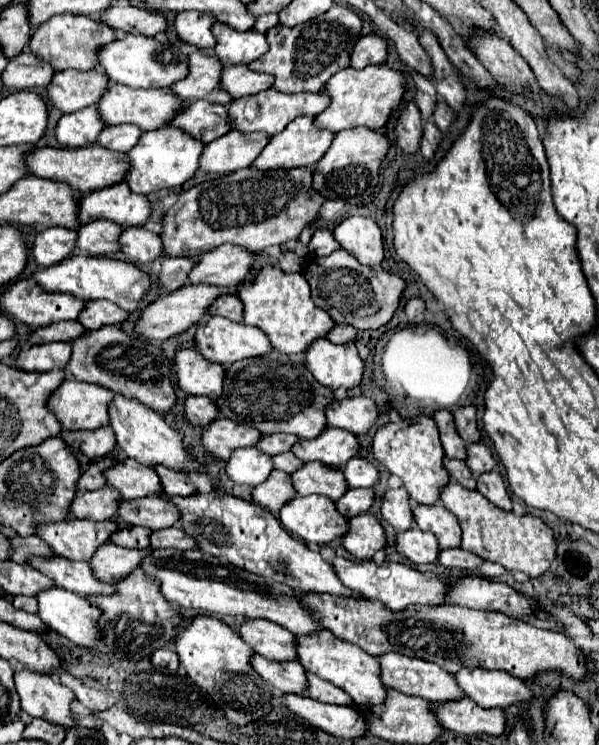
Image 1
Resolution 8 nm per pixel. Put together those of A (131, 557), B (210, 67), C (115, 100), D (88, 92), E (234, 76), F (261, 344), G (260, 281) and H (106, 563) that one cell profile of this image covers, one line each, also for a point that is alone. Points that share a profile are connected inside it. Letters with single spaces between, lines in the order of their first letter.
A H
B
C
D
E
F
G

